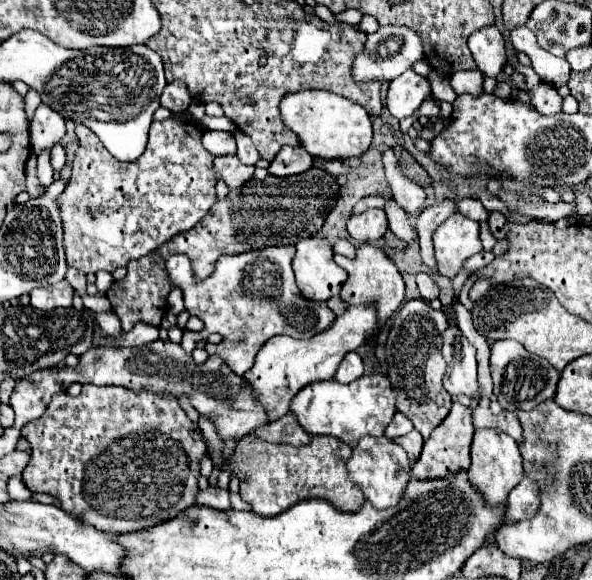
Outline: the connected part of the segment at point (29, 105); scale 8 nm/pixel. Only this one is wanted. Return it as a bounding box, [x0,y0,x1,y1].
[25,90,41,122]

